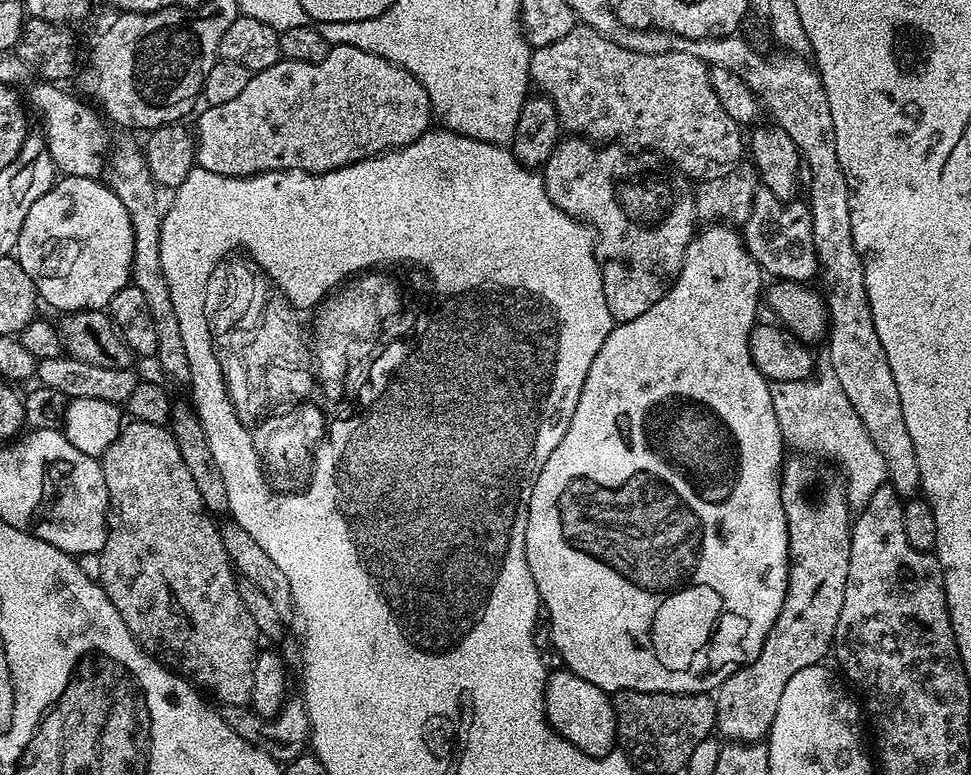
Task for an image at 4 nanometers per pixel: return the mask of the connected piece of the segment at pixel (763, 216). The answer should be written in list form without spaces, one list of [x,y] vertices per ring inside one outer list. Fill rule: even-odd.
[[[757,187],[750,216],[742,221],[744,245],[765,273],[781,280],[808,282],[817,275],[814,234],[812,233],[812,214],[807,203],[785,202],[779,200],[770,190]]]

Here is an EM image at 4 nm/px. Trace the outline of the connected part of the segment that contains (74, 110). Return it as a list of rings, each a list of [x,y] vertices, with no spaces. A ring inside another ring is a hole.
[[[36,82],[32,88],[32,104],[44,115],[44,140],[48,143],[45,144],[46,150],[57,173],[99,177],[103,168],[105,171],[106,153],[110,148],[108,132],[104,129],[105,121],[99,115],[96,117],[82,101],[75,100],[70,93],[63,92],[60,86],[52,82]]]

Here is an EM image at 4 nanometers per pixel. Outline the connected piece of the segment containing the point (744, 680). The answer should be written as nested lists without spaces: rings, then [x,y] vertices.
[[[812,458],[796,459],[800,460],[789,459],[780,473],[780,497],[782,498],[782,506],[784,507],[784,517],[788,523],[788,589],[784,595],[782,608],[778,614],[778,618],[774,622],[774,626],[768,632],[768,637],[758,654],[758,658],[754,658],[754,662],[750,662],[747,668],[739,668],[734,674],[730,674],[730,678],[720,684],[719,691],[714,696],[716,702],[716,728],[718,729],[719,735],[728,742],[750,744],[763,741],[767,737],[776,717],[776,707],[780,701],[782,690],[786,690],[786,682],[790,682],[790,678],[794,678],[794,674],[798,674],[798,670],[802,670],[811,664],[821,663],[825,659],[823,656],[826,654],[829,655],[832,646],[832,635],[838,626],[838,614],[842,614],[842,598],[846,594],[846,570],[850,566],[850,538],[852,537],[850,516],[848,520],[850,505],[846,495],[846,484],[842,479],[841,473],[827,463],[817,462]]]

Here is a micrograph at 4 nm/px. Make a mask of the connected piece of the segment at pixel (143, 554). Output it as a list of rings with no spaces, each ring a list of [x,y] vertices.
[[[132,420],[125,423],[118,438],[105,450],[102,463],[108,491],[108,537],[100,551],[100,587],[145,652],[156,654],[161,648],[165,661],[176,656],[179,671],[197,689],[212,688],[220,704],[247,705],[254,686],[258,633],[239,597],[238,580],[222,546],[220,528],[204,507],[194,477],[182,462],[176,439],[163,424]]]

